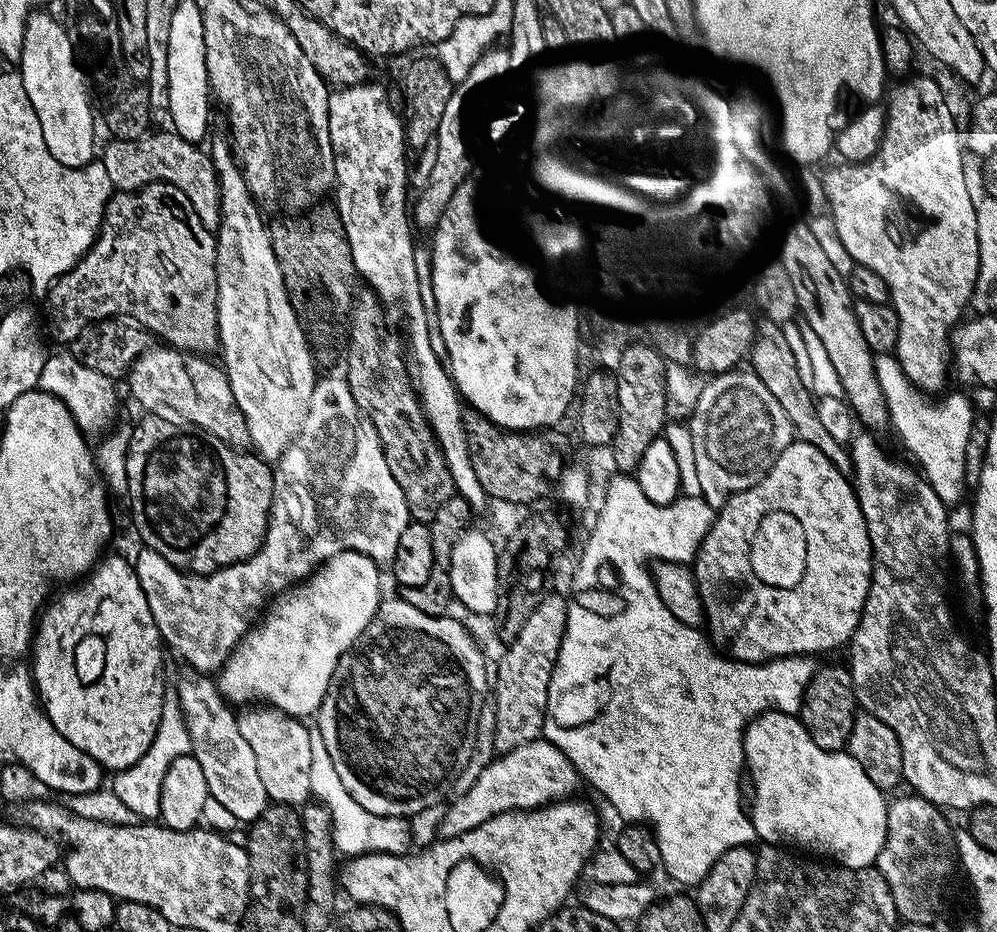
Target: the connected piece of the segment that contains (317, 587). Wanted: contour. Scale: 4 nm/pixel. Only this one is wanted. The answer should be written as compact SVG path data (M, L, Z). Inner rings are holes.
M343 552L334 558L324 561L323 565L316 569L311 576L299 581L295 586L279 593L267 605L266 611L259 617L257 623L253 624L248 632L241 640L236 643L236 649L228 656L228 661L224 663L218 675L215 677L216 686L220 689L221 696L229 705L244 704L240 706L248 706L253 702L263 702L265 705L277 708L280 712L286 713L287 716L295 716L297 718L308 718L304 716L315 717L320 710L320 703L326 694L326 690L330 686L330 678L334 674L334 670L338 666L338 662L342 658L342 654L346 654L346 650L350 650L354 646L354 642L366 630L366 626L374 618L374 614L380 609L382 593L380 593L380 572L381 569L371 560L369 556L363 556L357 552Z

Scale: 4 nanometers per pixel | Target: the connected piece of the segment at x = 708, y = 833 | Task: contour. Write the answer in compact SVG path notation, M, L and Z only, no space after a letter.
M674 420L669 421L665 425L663 431L664 439L670 444L674 456L678 462L679 470L681 471L681 493L683 498L677 498L671 504L668 505L655 505L654 502L647 498L646 494L642 492L639 488L639 482L636 478L633 478L628 474L616 474L616 477L608 484L608 489L604 492L604 505L600 508L600 517L596 520L596 525L592 528L592 533L588 536L588 541L584 544L584 553L580 556L580 565L576 568L576 577L572 580L572 592L573 596L570 596L568 600L568 617L566 618L566 630L564 631L564 637L562 638L562 646L560 647L560 653L556 659L556 669L552 675L552 681L550 682L550 690L548 691L548 712L544 716L544 730L542 733L543 739L546 739L551 742L558 750L562 750L562 754L566 754L566 758L570 758L570 762L575 766L576 771L580 773L581 777L585 781L588 780L601 792L602 795L608 799L608 804L621 816L622 819L628 820L624 822L643 822L650 829L651 835L656 841L656 852L658 853L658 860L664 863L664 868L677 880L680 884L692 884L691 886L699 885L700 881L703 880L705 874L710 870L710 866L714 866L714 862L718 862L718 858L722 858L722 854L726 854L726 850L731 848L743 848L745 846L751 845L753 841L757 839L756 831L752 825L751 815L746 811L745 805L742 803L740 798L740 777L745 771L746 765L744 763L744 733L747 732L749 724L756 719L757 716L761 716L763 712L786 712L789 714L799 713L800 707L804 704L804 691L808 689L808 683L812 681L812 676L815 674L818 667L817 661L814 662L812 658L809 658L804 654L797 654L795 656L788 656L785 658L777 658L775 660L770 660L767 662L745 662L743 660L727 658L728 660L723 660L721 653L717 651L715 647L710 643L709 637L705 635L700 628L691 628L686 626L682 622L678 622L678 618L674 618L674 614L670 614L670 610L666 610L666 602L662 602L662 598L658 594L656 589L656 582L653 576L653 573L650 571L650 565L653 562L663 562L666 564L678 564L681 566L688 566L695 561L696 552L700 549L700 543L704 541L708 532L712 528L712 522L716 519L718 512L717 509L713 507L709 501L703 499L704 492L702 490L702 484L699 481L698 470L694 464L694 450L693 450L693 436L691 429L684 423L684 425L674 422Z

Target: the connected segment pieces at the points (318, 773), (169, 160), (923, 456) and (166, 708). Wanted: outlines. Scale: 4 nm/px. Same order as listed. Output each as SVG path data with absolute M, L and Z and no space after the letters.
M309 727L310 734L310 790L312 796L330 814L332 819L332 844L337 853L345 857L365 856L367 852L385 852L394 856L407 856L412 844L412 828L402 816L379 816L370 814L350 798L350 790L342 786L342 778L338 778L338 770L334 770L334 762L326 751L326 742L322 742L319 727Z
M176 132L149 133L140 140L107 141L100 162L110 177L113 189L133 192L146 184L163 183L176 186L186 194L202 224L213 232L221 220L219 172L213 165L211 155L195 146L193 141L183 139Z
M892 354L876 356L875 376L886 398L891 429L895 430L903 446L918 460L919 469L938 498L946 505L955 506L968 488L965 478L966 445L976 421L967 400L956 394L951 397L946 394L937 403L934 401L937 399L909 382L901 364Z
M165 691L158 730L154 734L154 742L150 742L150 750L146 750L146 754L142 754L142 758L138 758L138 762L134 762L134 766L117 772L111 777L112 792L118 794L122 806L126 806L126 810L130 810L141 821L155 821L160 815L162 778L166 776L166 770L170 770L170 762L174 762L174 758L179 756L189 755L191 750L192 743L188 727L184 721L184 715L180 713L180 703L175 691Z

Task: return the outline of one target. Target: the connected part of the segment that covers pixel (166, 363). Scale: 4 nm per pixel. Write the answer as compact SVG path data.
M167 346L149 347L132 364L126 373L128 380L128 392L144 407L144 410L168 410L173 408L175 415L181 421L187 422L193 428L200 428L204 432L214 434L214 438L222 438L222 442L232 445L240 450L249 443L248 428L244 424L244 415L238 408L238 402L234 400L234 390L230 390L228 376L219 363L211 364L211 359L195 352L182 352L178 348Z

